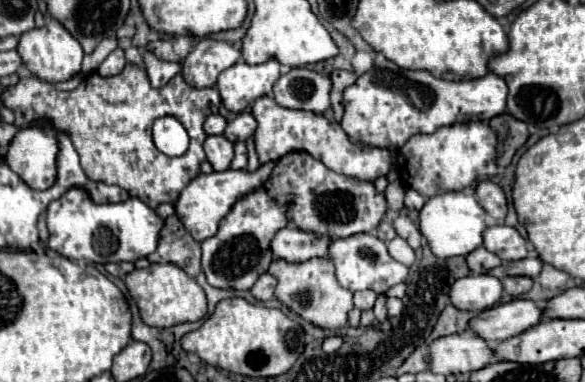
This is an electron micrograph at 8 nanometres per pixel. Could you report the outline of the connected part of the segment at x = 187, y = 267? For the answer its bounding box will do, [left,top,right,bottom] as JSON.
[147,216,201,278]

